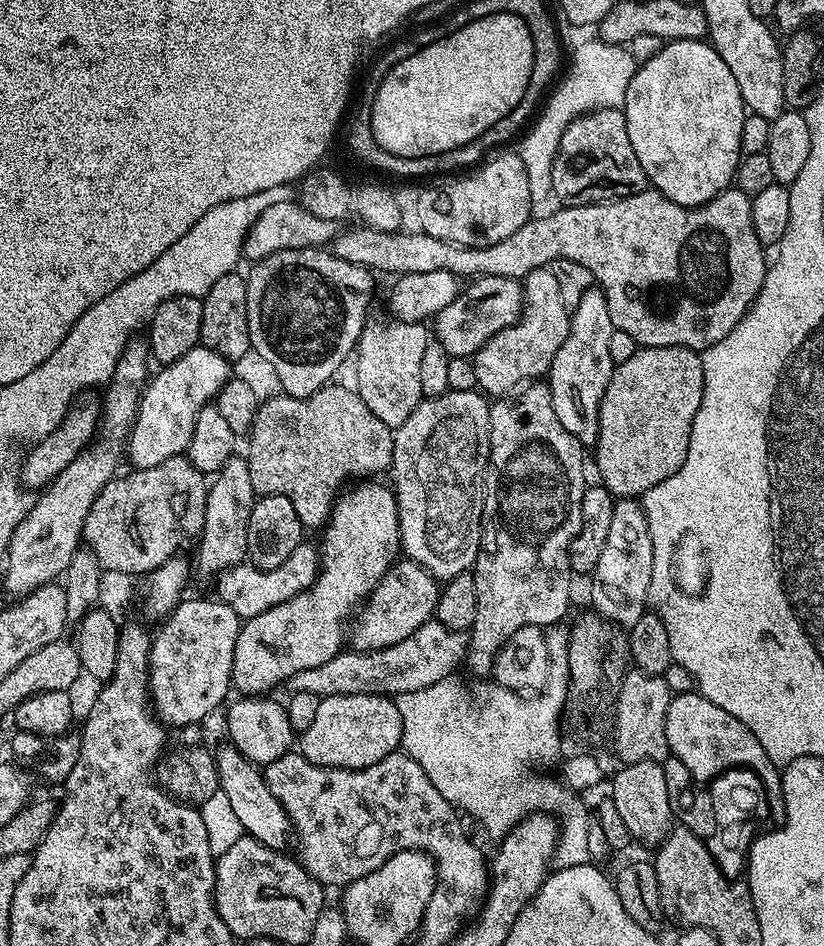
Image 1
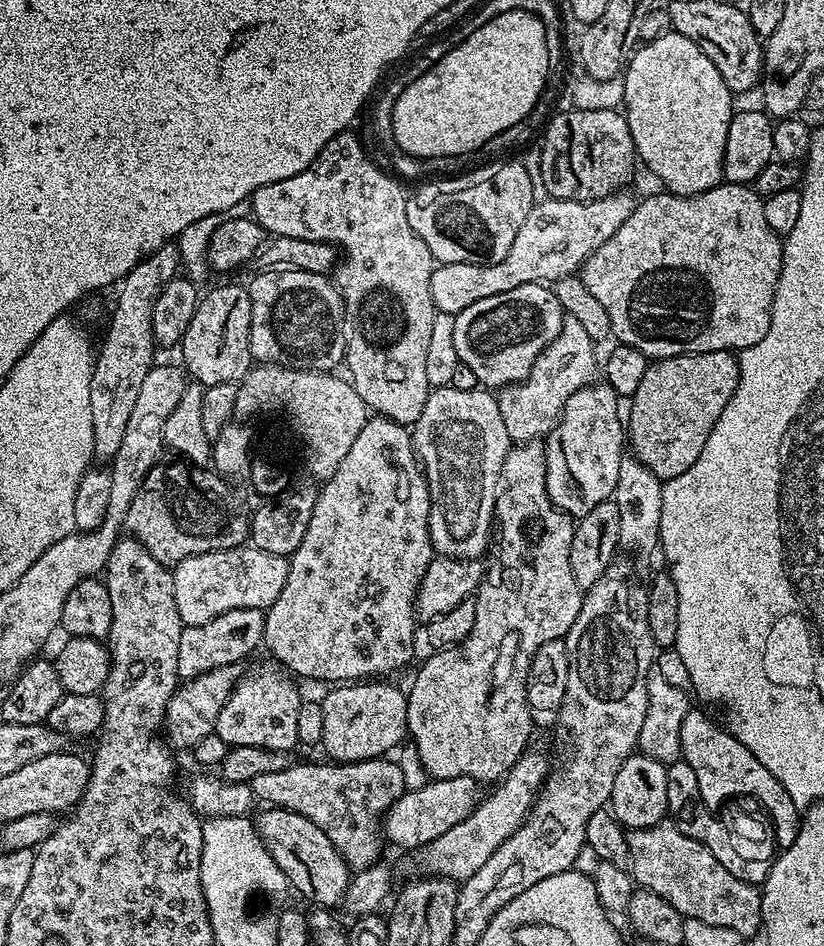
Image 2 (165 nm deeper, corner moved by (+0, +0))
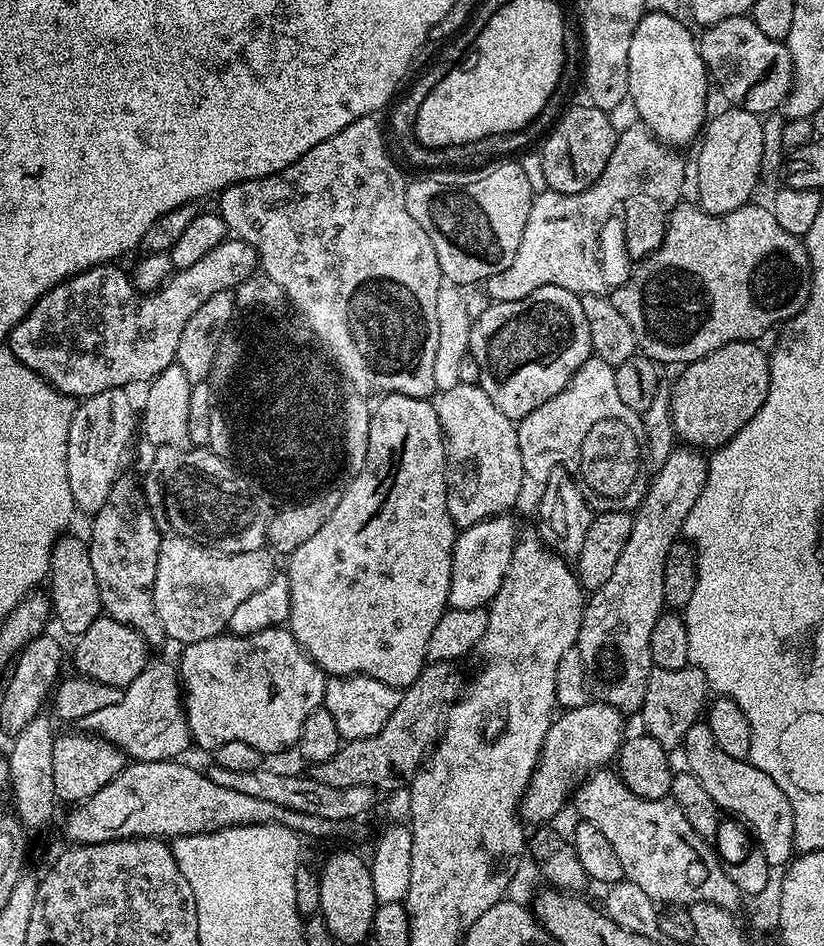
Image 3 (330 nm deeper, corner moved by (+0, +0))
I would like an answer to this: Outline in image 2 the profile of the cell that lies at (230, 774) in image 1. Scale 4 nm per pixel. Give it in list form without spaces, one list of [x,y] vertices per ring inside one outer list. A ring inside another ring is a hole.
[[[275,806],[263,810],[265,812],[254,820],[256,832],[262,838],[266,850],[270,850],[274,862],[278,862],[285,881],[291,887],[293,884],[306,899],[313,900],[313,905],[335,909],[335,904],[337,907],[343,901],[348,889],[350,869],[342,854],[338,854],[334,842],[330,842],[325,832],[302,814],[287,812]]]

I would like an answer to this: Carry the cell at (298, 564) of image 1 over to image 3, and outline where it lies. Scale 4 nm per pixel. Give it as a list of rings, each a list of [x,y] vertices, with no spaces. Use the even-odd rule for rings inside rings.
[[[168,534],[161,539],[158,556],[158,574],[154,578],[154,606],[169,641],[180,640],[181,645],[202,642],[221,635],[227,629],[234,610],[251,598],[266,582],[277,575],[277,557],[271,551],[259,548],[249,552],[214,552],[202,544],[195,544],[184,536]]]

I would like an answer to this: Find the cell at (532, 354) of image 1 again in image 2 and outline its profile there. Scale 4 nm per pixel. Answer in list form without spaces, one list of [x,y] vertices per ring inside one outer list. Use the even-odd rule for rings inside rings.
[[[565,315],[558,338],[554,338],[554,342],[546,346],[544,353],[534,362],[528,377],[508,385],[507,388],[499,389],[502,422],[506,422],[509,441],[536,442],[547,437],[555,429],[570,394],[593,383],[595,376],[592,375],[598,372],[598,356],[596,360],[592,348],[594,342],[590,334],[586,334],[585,328],[573,316]]]

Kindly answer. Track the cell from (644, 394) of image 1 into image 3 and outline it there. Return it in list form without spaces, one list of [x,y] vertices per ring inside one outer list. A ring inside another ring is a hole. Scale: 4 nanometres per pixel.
[[[751,340],[730,342],[701,360],[683,365],[684,373],[676,385],[671,385],[670,392],[673,430],[685,445],[715,450],[732,440],[758,414],[770,386],[769,353],[760,346]]]

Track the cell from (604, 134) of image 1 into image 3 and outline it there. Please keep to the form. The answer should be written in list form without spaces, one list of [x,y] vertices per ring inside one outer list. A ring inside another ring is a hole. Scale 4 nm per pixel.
[[[587,102],[571,108],[561,115],[547,133],[543,141],[544,149],[538,156],[549,189],[562,194],[578,194],[592,187],[592,183],[606,170],[610,154],[614,154],[618,135],[618,128],[612,125],[613,117],[601,108],[593,108]]]

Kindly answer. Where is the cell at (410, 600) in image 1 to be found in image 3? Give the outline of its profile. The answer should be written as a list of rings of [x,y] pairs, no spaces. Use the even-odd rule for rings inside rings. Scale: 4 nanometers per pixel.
[[[508,514],[495,516],[457,531],[456,541],[452,547],[449,608],[474,610],[492,603],[510,570],[510,558],[514,554],[518,527],[516,528],[512,518]]]

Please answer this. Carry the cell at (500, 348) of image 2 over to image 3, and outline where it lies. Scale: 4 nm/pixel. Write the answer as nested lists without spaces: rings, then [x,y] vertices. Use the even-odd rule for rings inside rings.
[[[542,286],[518,302],[492,302],[475,313],[470,330],[468,351],[478,362],[480,388],[512,421],[518,422],[526,414],[538,410],[542,402],[554,398],[570,382],[570,378],[593,355],[590,326],[582,314],[582,302],[577,293],[562,286]]]

